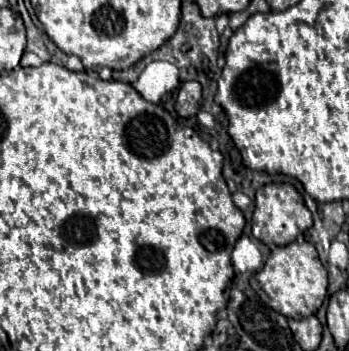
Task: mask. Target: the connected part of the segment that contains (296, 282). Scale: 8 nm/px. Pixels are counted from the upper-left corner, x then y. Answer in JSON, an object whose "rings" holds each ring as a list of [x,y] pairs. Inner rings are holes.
{"rings":[[[297,238],[287,246],[275,246],[265,266],[251,277],[250,285],[273,310],[287,318],[299,320],[301,316],[315,314],[328,296],[328,273],[319,260],[315,246],[303,238]]]}

